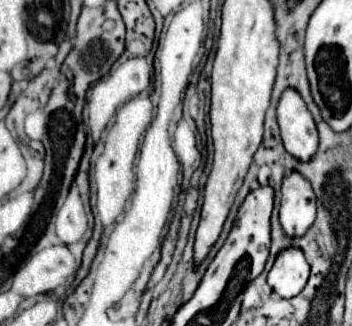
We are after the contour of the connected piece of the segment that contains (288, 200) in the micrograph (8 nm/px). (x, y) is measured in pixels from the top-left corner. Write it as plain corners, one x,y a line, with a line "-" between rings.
291,172
283,180
279,222
287,236
303,236
315,222
315,194
299,172

